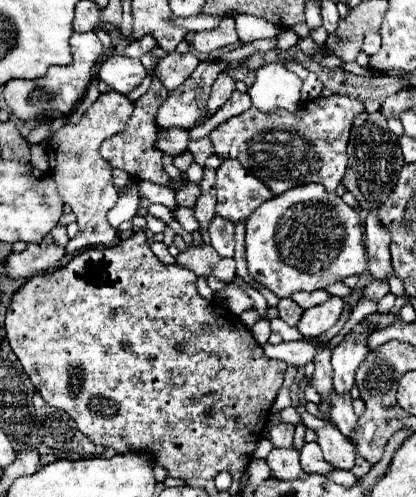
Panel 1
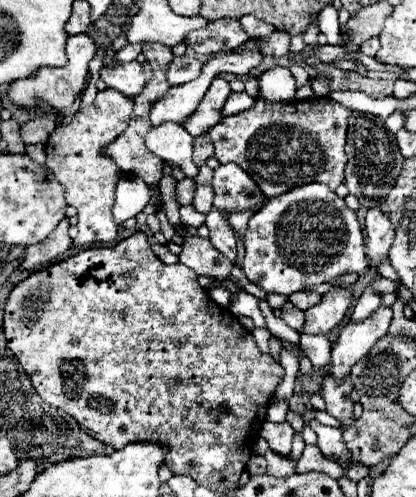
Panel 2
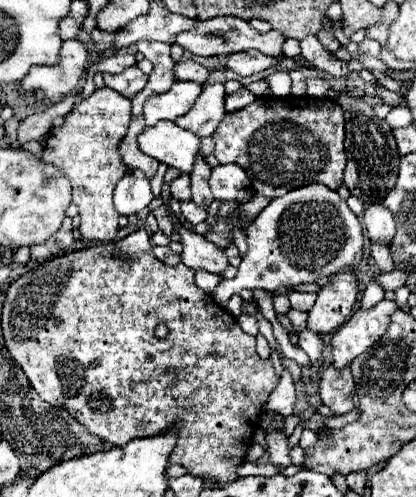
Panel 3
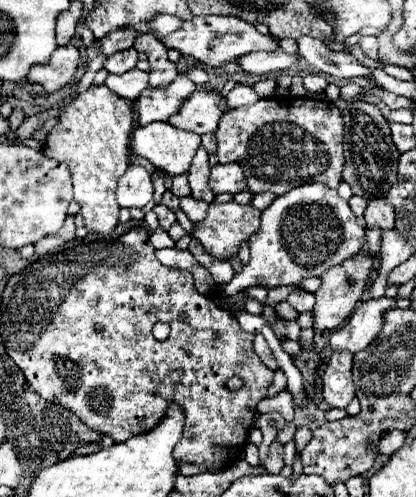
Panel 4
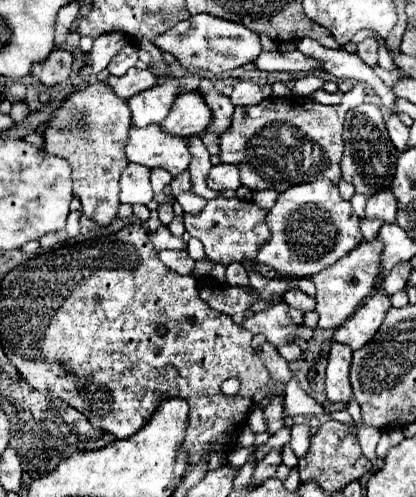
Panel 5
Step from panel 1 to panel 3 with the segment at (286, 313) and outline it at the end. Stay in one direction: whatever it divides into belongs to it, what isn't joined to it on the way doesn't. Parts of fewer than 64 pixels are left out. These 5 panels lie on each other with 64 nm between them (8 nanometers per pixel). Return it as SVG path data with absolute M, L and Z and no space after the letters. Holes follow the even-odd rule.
M290 310L288 312L288 318L290 322L294 324L296 332L302 332L306 328L306 322L308 322L308 312L300 312L300 310Z

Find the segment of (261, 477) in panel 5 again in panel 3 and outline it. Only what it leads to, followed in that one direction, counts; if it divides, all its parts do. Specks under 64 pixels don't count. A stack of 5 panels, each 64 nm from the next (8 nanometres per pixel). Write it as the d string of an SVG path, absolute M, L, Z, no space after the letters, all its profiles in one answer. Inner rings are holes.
M274 432L274 434L266 434L266 444L268 444L268 452L270 458L268 462L280 470L284 470L286 466L290 466L290 450L288 450L288 438L282 432Z

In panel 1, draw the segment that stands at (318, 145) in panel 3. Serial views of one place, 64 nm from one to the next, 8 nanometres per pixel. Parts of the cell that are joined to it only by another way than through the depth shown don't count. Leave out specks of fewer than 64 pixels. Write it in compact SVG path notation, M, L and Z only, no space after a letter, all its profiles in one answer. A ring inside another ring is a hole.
M334 94L334 96L326 96L326 98L320 96L310 102L302 102L296 112L260 112L258 108L252 106L248 112L242 112L240 116L226 120L218 128L214 128L210 138L212 138L214 150L220 158L240 160L240 164L244 164L244 168L248 168L258 180L262 180L264 184L268 184L268 188L272 188L274 196L286 192L288 188L294 188L300 184L310 184L310 182L324 184L328 192L334 192L336 186L344 178L346 160L348 160L346 146L348 146L348 138L350 138L352 120L358 112L362 112L362 104L358 100L354 100L350 96L342 96L342 94Z

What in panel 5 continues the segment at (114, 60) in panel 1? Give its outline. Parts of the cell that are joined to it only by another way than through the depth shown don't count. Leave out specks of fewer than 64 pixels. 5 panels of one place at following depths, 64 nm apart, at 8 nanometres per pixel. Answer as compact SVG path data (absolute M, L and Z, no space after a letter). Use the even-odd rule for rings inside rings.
M130 68L124 76L110 76L108 84L114 88L114 92L122 98L128 100L136 96L138 92L144 92L152 86L156 86L156 76L152 76L152 70L140 70L140 68Z

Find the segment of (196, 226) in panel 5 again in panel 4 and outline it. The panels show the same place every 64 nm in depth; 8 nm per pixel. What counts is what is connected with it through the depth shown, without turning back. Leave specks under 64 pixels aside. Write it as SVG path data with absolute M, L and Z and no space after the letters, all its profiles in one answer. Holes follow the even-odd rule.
M212 202L208 206L208 212L206 212L206 218L202 222L194 222L192 224L192 236L196 240L202 242L204 250L218 258L218 260L230 260L238 254L240 246L244 242L248 242L248 238L252 234L256 234L260 230L260 210L256 210L254 206L250 204L238 204L238 202Z

